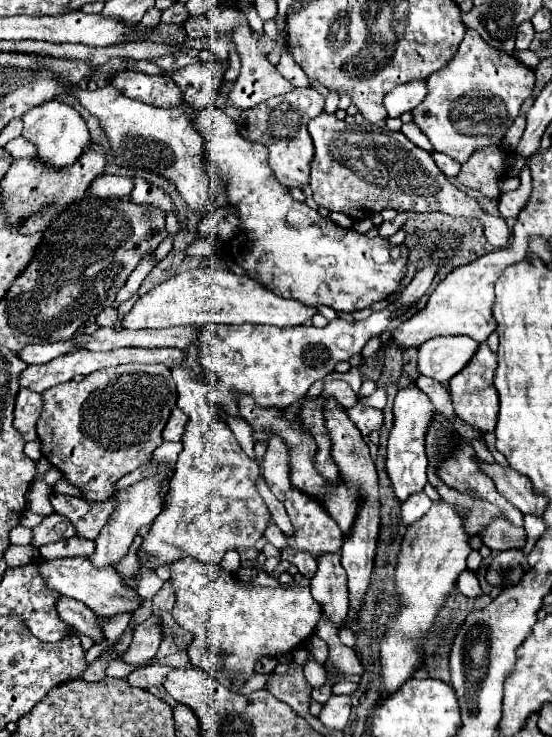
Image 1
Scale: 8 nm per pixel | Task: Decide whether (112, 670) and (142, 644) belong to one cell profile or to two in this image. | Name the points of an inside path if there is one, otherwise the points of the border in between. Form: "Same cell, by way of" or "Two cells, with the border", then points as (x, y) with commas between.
Two cells, with the border (119, 658), (129, 665), (133, 665), (135, 667), (140, 668)

